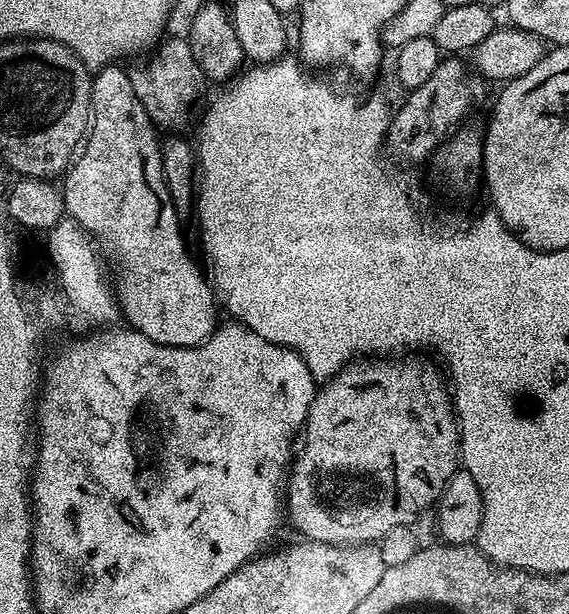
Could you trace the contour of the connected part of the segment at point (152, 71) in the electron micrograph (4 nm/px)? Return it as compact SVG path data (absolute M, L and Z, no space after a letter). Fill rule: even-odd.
M163 38L153 48L150 57L147 63L129 68L132 89L136 89L136 97L140 105L144 105L155 128L178 129L174 127L182 127L190 119L190 110L198 99L198 79L203 78L202 70L198 67L196 57L192 57L192 49L185 38Z

